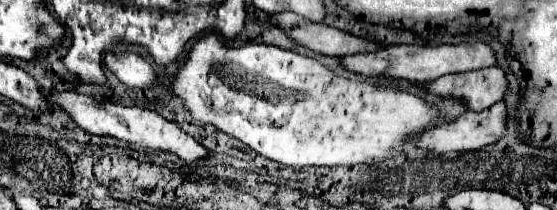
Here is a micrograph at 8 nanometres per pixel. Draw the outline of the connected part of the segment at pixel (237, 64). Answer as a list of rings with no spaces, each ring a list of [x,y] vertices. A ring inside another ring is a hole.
[[[216,31],[206,33],[192,45],[186,63],[180,65],[170,81],[170,93],[184,103],[186,113],[196,123],[212,125],[258,155],[292,167],[378,163],[388,157],[398,157],[404,141],[440,123],[436,105],[408,91],[336,77],[320,61],[274,45],[246,43],[228,47],[220,41]]]

